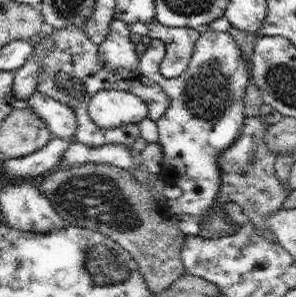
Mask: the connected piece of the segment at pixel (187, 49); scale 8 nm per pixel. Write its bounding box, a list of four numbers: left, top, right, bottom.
[131,20,199,78]

